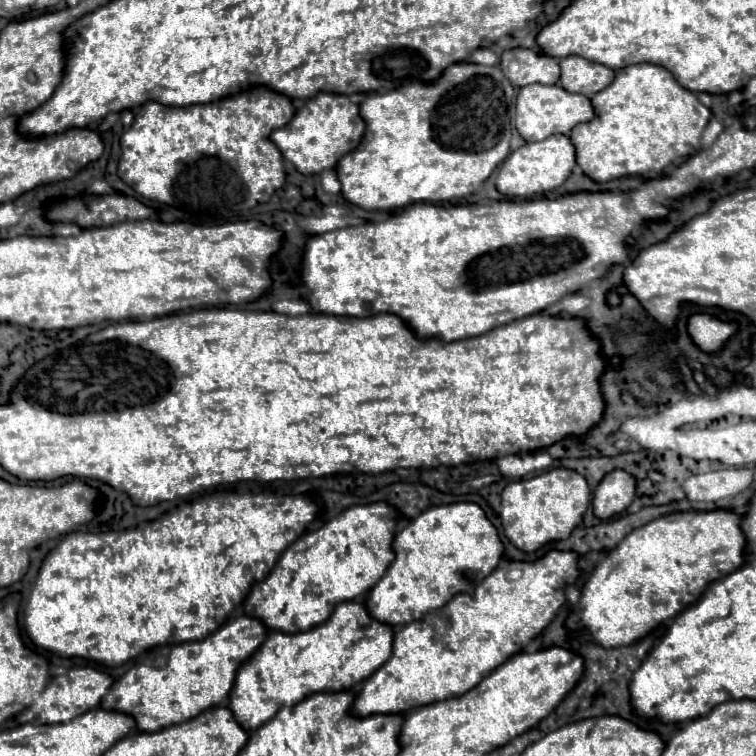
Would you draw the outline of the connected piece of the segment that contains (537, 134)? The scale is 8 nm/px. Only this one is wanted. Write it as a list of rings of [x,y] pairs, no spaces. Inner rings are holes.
[[[525,85],[517,93],[517,109],[515,109],[515,127],[519,135],[525,141],[543,141],[549,135],[563,133],[567,135],[577,123],[591,121],[595,117],[595,111],[591,107],[591,101],[585,95],[569,93],[559,85]]]

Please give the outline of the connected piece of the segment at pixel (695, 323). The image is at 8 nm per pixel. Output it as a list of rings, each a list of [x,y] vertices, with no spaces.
[[[693,315],[689,321],[689,333],[703,351],[715,351],[735,331],[735,325],[723,323],[711,315]]]

